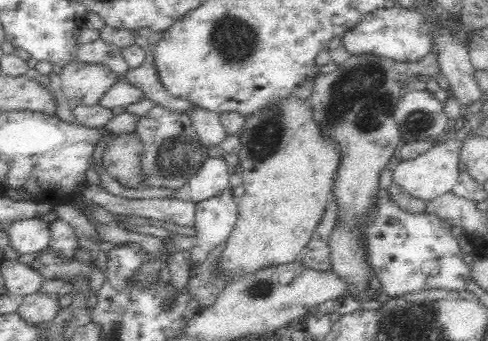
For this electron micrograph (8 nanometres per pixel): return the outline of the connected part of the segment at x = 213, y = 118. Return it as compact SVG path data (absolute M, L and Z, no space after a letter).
M191 104L187 108L188 122L196 131L204 145L218 146L227 133L219 119L218 112L208 110L202 105Z

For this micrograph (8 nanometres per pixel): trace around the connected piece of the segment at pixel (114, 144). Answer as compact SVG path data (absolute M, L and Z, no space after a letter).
M135 133L120 134L105 148L103 167L120 184L138 188L137 173L140 172L141 142Z

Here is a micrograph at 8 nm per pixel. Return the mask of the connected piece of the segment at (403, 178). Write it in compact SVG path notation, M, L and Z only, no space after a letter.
M467 126L460 127L459 130L456 130L456 134L452 138L440 137L434 141L434 144L431 146L432 148L426 150L426 152L422 152L422 154L414 158L401 161L397 165L394 165L392 173L393 182L400 185L400 188L408 192L408 194L421 199L434 199L450 191L458 182L461 174L461 151L467 134Z

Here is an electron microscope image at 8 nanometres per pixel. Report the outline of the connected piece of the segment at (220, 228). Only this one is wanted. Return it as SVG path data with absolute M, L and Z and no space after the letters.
M231 185L220 194L195 202L196 245L188 255L192 264L200 264L218 244L226 241L238 218L238 204Z

